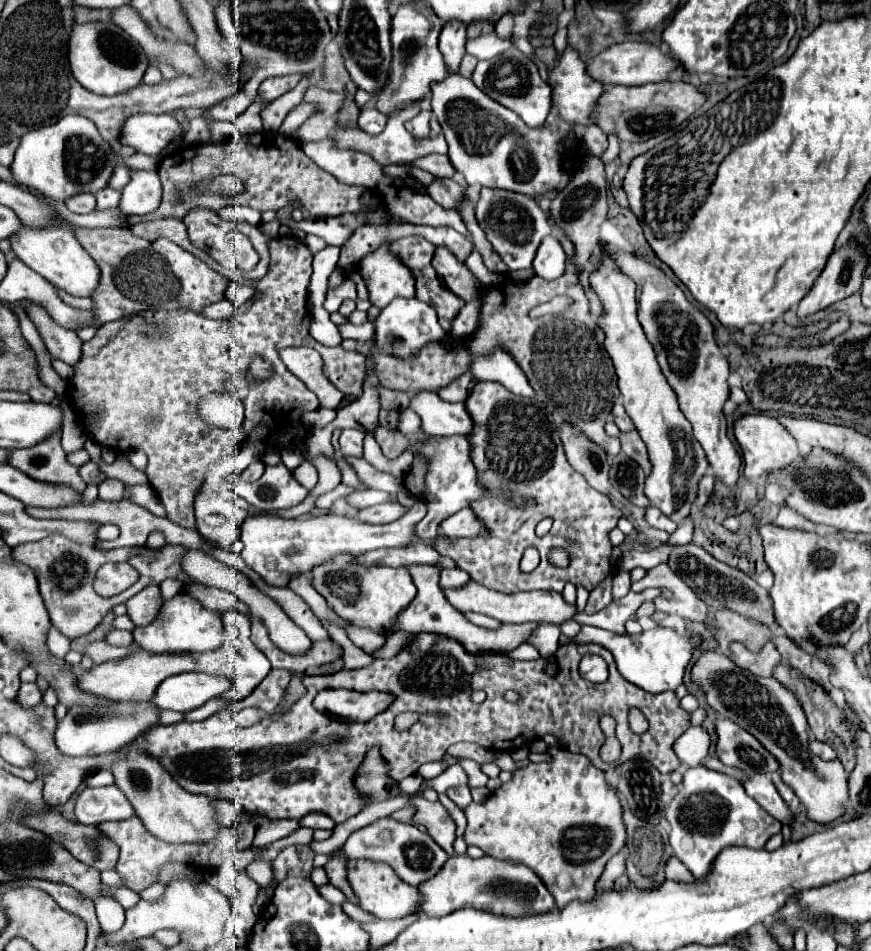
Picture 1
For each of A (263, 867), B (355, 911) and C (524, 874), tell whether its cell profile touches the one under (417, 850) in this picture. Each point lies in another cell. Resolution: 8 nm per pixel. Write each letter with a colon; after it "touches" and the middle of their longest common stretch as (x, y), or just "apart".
A: apart
B: apart
C: touches (434, 874)

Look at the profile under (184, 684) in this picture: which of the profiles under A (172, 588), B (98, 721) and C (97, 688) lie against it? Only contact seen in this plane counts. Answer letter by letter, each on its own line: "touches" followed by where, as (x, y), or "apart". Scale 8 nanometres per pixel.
A: apart
B: touches (156, 704)
C: touches (182, 672)

